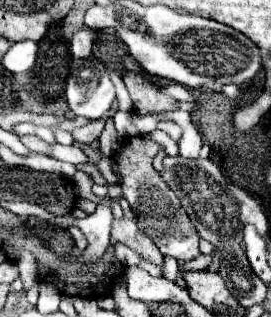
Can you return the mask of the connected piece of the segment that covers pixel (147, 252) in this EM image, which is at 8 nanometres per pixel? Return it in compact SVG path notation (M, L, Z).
M117 220L113 222L113 230L111 230L111 238L113 240L119 240L123 244L127 244L131 250L135 250L139 256L143 256L145 260L149 260L151 264L159 266L161 268L161 274L163 276L163 256L161 252L157 250L157 246L151 242L151 238L147 238L135 224L135 220Z

